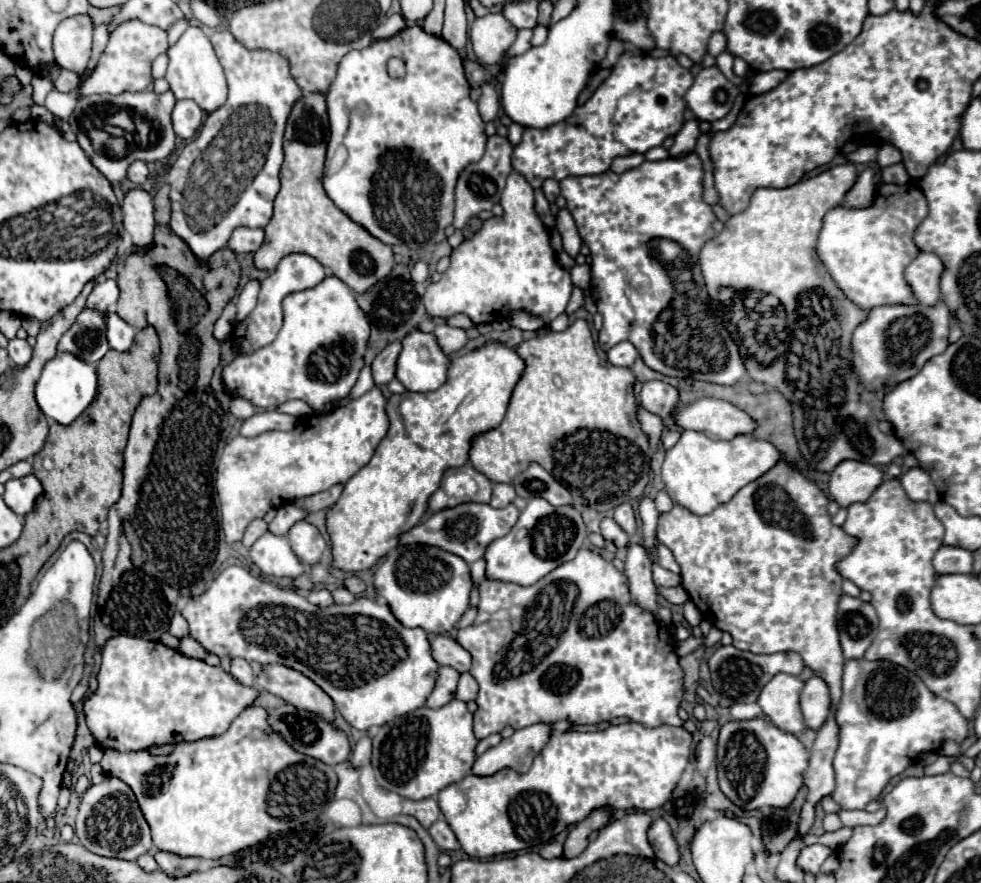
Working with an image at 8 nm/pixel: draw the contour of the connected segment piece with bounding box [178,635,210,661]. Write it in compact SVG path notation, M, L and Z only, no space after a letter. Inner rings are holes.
M190 635L180 639L180 649L178 651L182 655L186 655L186 657L194 657L194 659L200 659L200 661L208 661L210 659L210 653L200 643L196 643Z

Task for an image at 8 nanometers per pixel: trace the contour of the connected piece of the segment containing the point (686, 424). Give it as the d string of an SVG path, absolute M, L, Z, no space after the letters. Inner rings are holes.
M710 397L682 407L678 413L674 413L674 417L682 429L700 431L712 439L724 441L730 441L732 437L744 433L754 435L758 429L758 423L748 413L728 401Z

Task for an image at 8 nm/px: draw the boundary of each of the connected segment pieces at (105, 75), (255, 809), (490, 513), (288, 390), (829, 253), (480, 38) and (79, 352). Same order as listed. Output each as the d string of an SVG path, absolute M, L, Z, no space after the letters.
M126 21L116 27L116 31L110 35L110 41L94 69L94 73L78 87L78 99L94 95L94 93L124 93L124 91L144 91L152 85L150 65L152 61L168 49L168 37L166 31L154 25L146 25L142 21Z
M252 705L252 707L246 707L234 719L234 723L228 727L224 735L206 737L192 743L186 743L186 741L176 743L174 751L168 757L164 757L164 763L174 765L174 771L172 771L172 765L156 767L156 755L148 751L104 749L104 757L102 757L104 773L118 777L134 791L140 811L144 813L144 819L150 825L152 843L156 849L168 851L180 857L220 859L224 855L232 855L242 849L254 847L272 833L288 831L316 819L322 807L328 801L332 801L334 789L336 789L334 767L324 765L322 761L312 759L308 755L298 755L290 745L284 743L280 735L276 735L268 727L266 715L268 715L266 709Z
M462 503L456 507L440 509L436 513L426 515L426 519L422 523L412 527L408 533L400 535L400 545L412 545L412 543L432 545L432 547L444 549L448 553L456 553L466 563L474 563L484 555L486 547L494 539L500 539L510 533L510 529L516 525L518 517L520 517L520 511L514 505L508 505L506 509L494 509L494 507L482 505L482 503Z
M328 275L314 289L292 293L284 299L284 325L280 333L270 345L250 355L238 355L224 369L222 377L224 377L226 391L230 395L244 397L256 407L264 407L264 409L278 407L280 403L290 399L302 399L314 411L322 411L328 403L336 403L338 399L346 397L352 391L358 379L358 373L364 367L368 335L370 335L370 325L368 325L368 319L364 317L364 311L358 307L354 293L338 277Z
M914 183L880 185L872 207L856 211L836 207L826 213L824 225L818 235L818 257L826 265L836 285L844 291L844 295L864 311L870 311L872 307L880 305L914 305L916 297L912 297L912 289L908 289L908 281L904 281L904 269L920 253L920 249L912 241L912 235L926 215L928 215L928 203L922 191Z
M490 13L474 21L470 29L472 49L482 65L496 65L516 39L516 29L500 13Z
M84 309L74 325L62 335L58 351L72 353L82 361L88 361L90 365L98 363L110 351L104 317L106 311L100 313L96 309Z

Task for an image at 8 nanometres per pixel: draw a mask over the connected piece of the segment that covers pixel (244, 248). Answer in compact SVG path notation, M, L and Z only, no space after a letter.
M238 227L232 233L232 239L228 247L234 253L256 253L260 245L264 243L264 229L248 229L248 227Z

